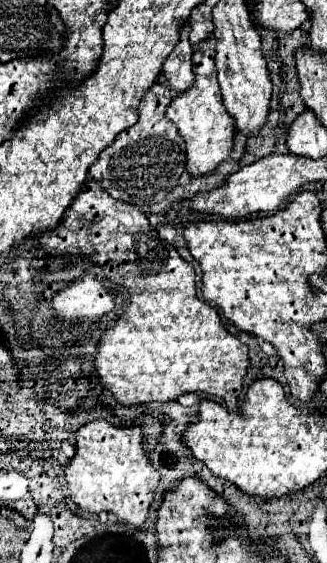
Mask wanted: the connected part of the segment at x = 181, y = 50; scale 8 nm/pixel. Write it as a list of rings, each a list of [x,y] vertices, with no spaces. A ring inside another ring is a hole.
[[[182,24],[180,28],[180,42],[176,44],[176,48],[170,52],[170,56],[164,62],[162,74],[168,82],[168,86],[176,92],[184,92],[192,86],[194,82],[194,72],[192,72],[192,46],[188,42],[188,34],[190,34],[190,26]]]

